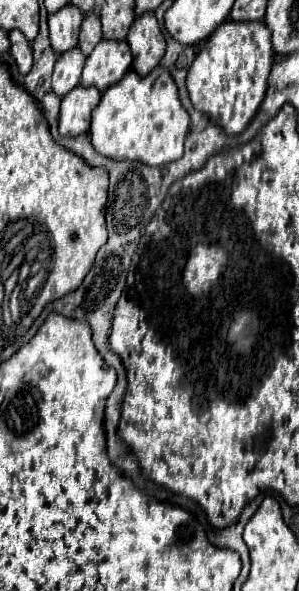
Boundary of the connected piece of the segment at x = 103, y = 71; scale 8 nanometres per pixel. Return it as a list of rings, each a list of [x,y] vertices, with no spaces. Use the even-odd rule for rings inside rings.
[[[103,39],[87,57],[81,85],[97,87],[101,93],[113,83],[121,81],[125,71],[131,69],[133,55],[125,41],[107,41]]]

